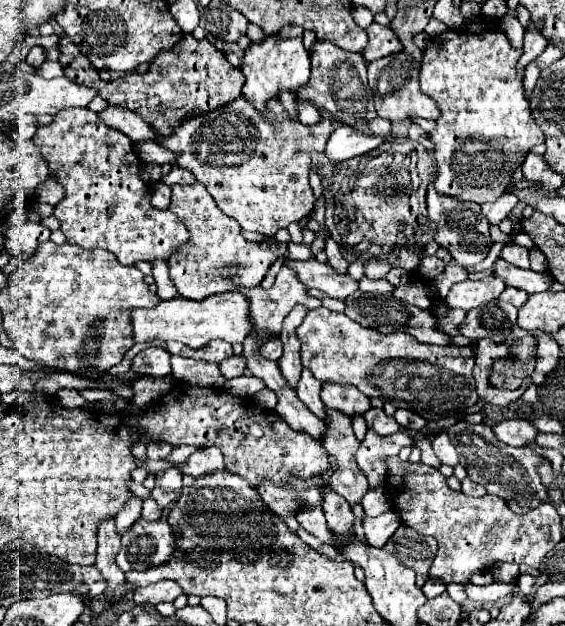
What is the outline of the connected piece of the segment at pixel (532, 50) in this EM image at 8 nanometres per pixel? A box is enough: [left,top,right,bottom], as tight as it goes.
[516,26,548,72]

